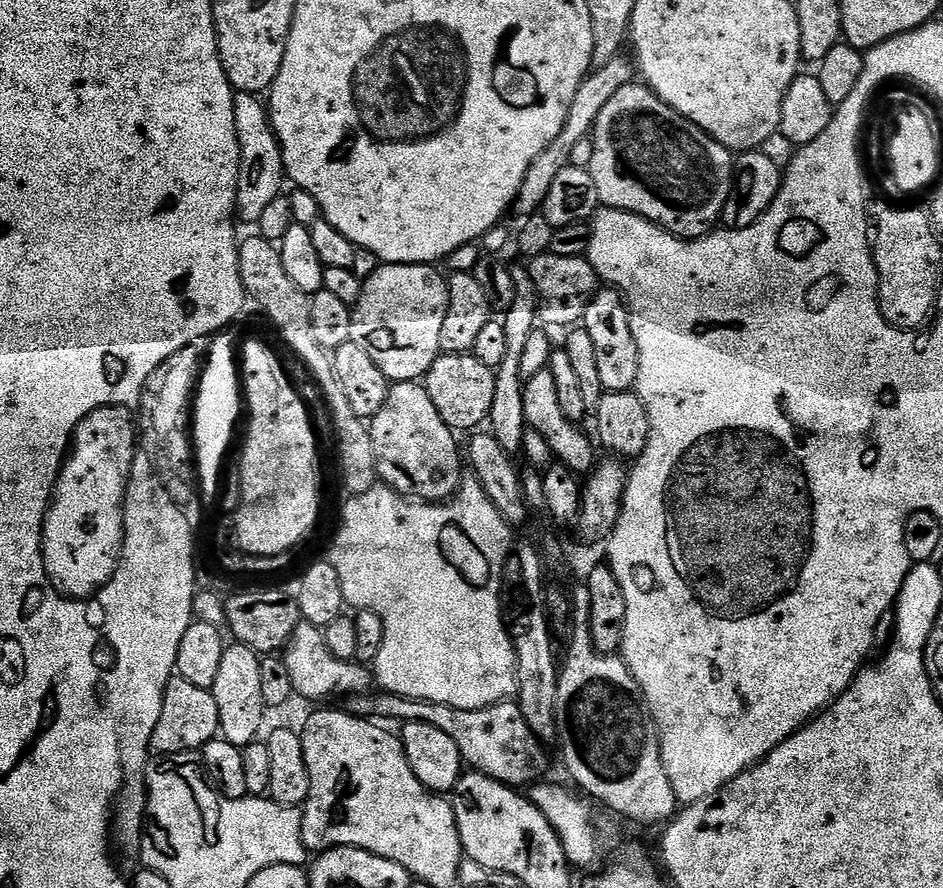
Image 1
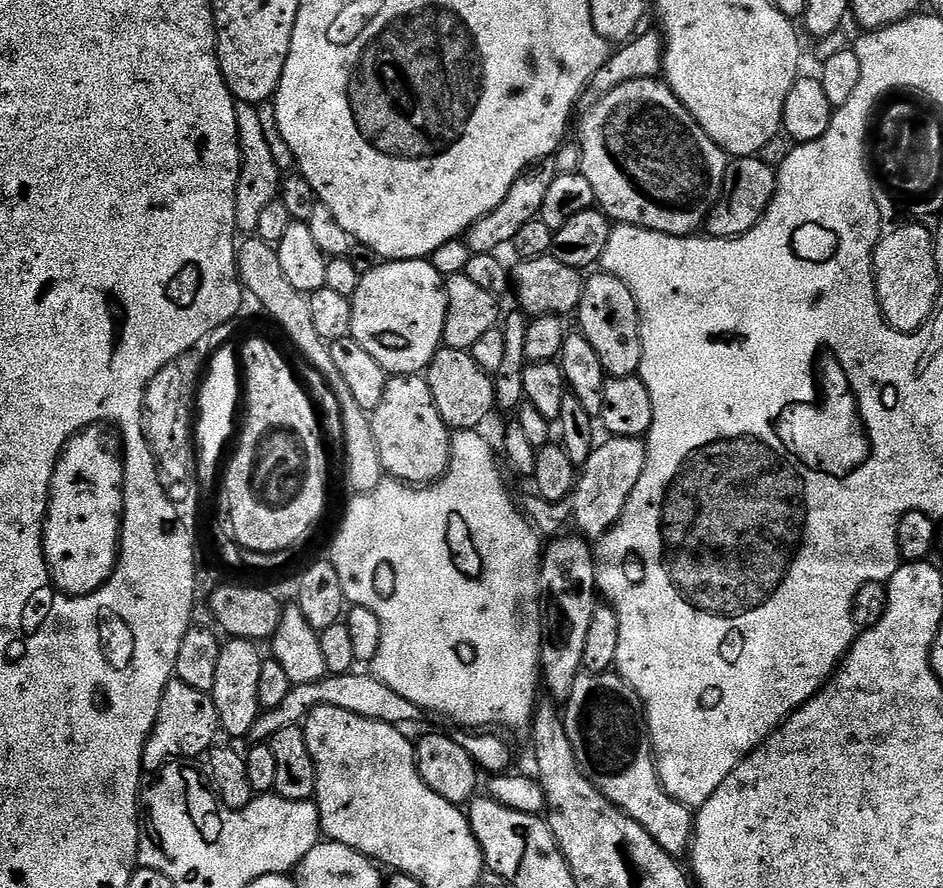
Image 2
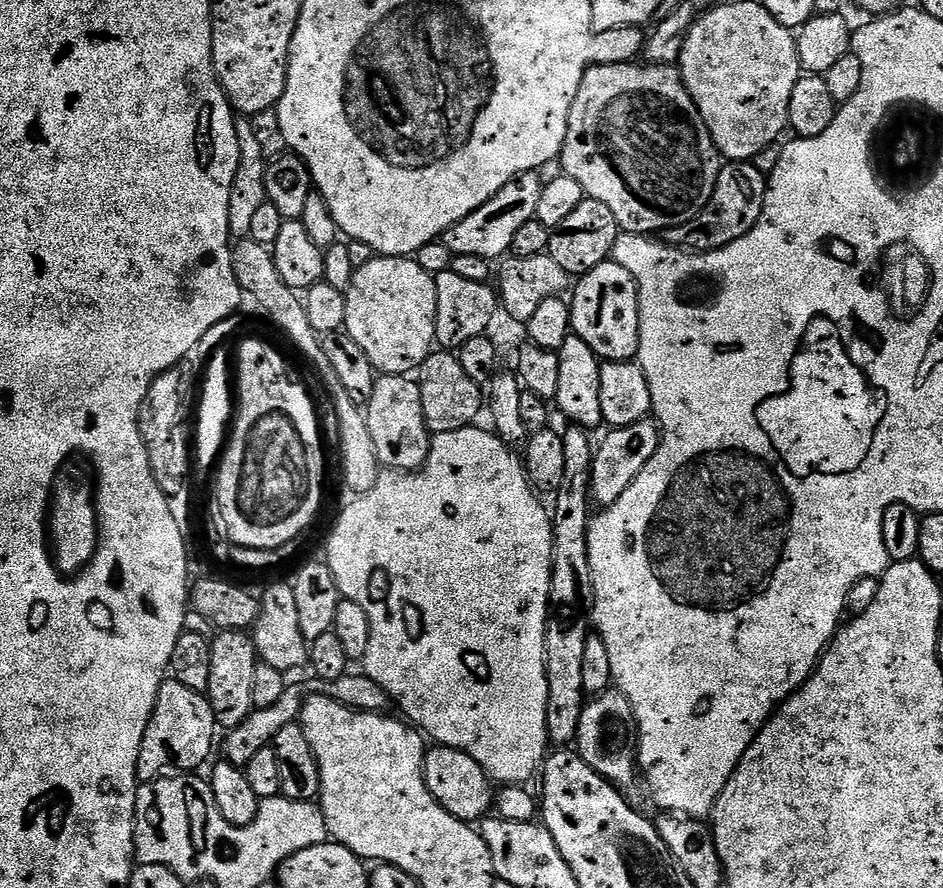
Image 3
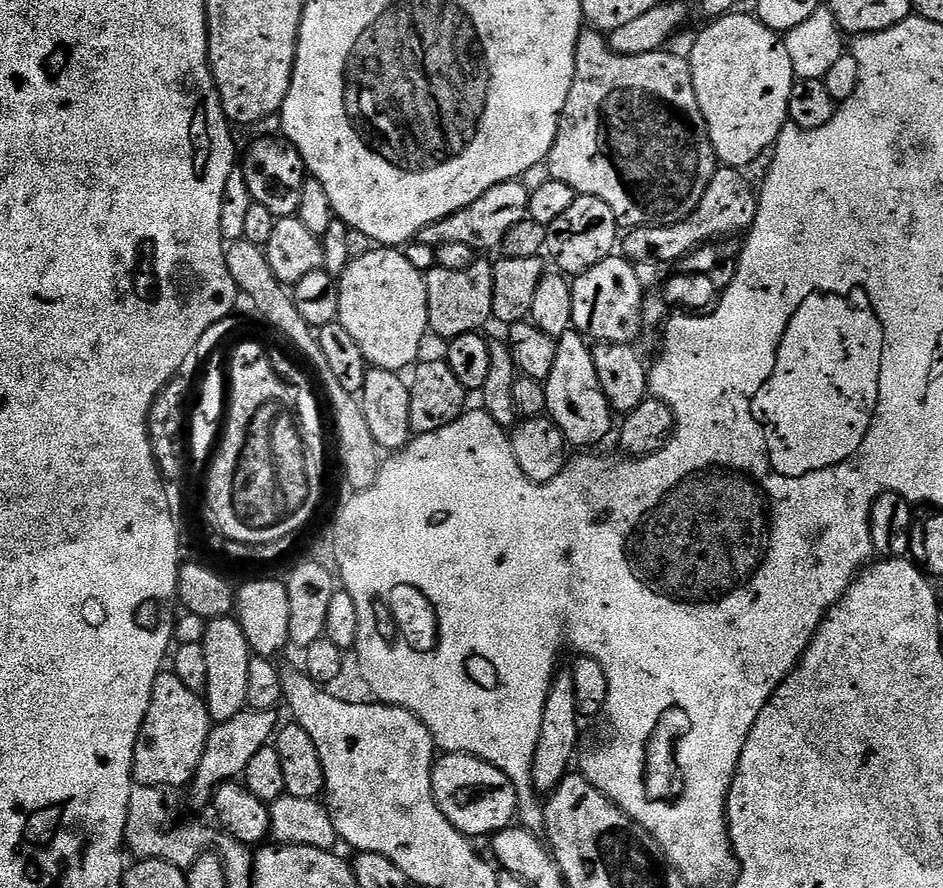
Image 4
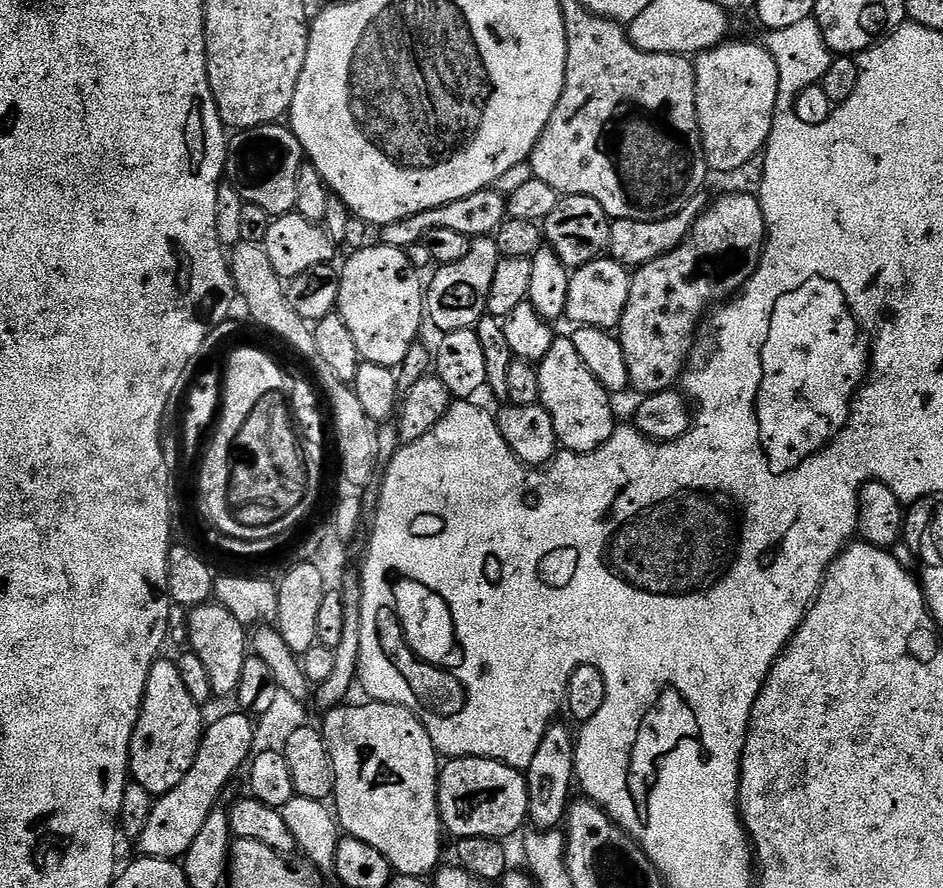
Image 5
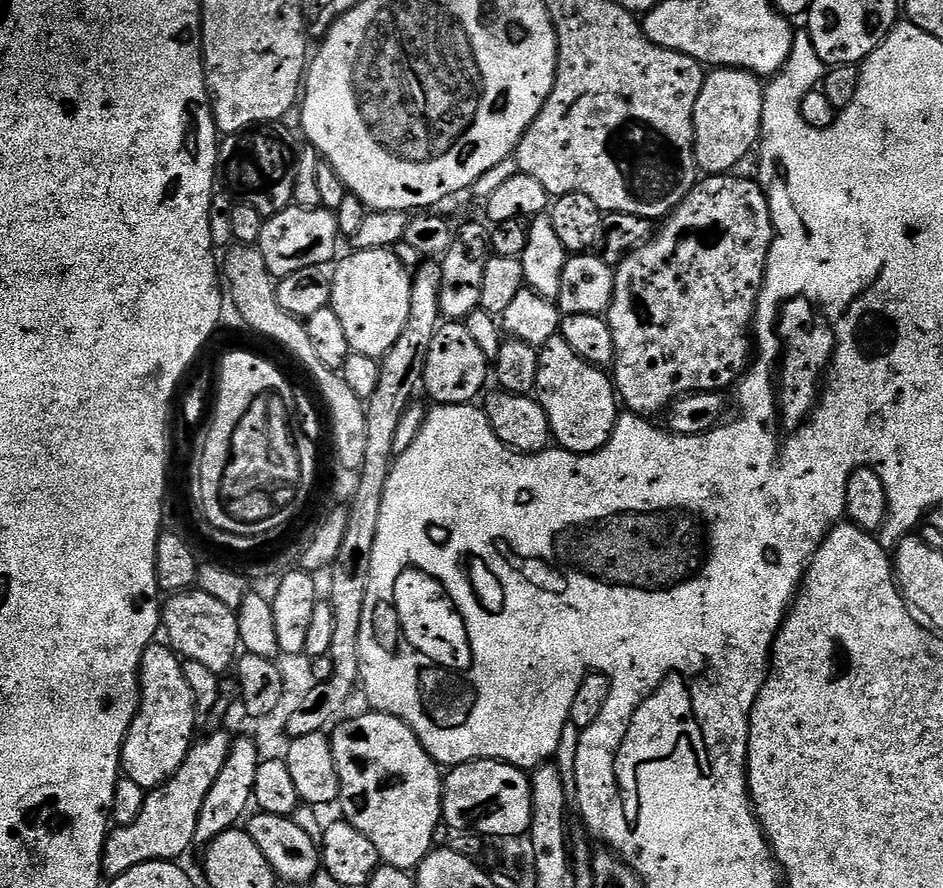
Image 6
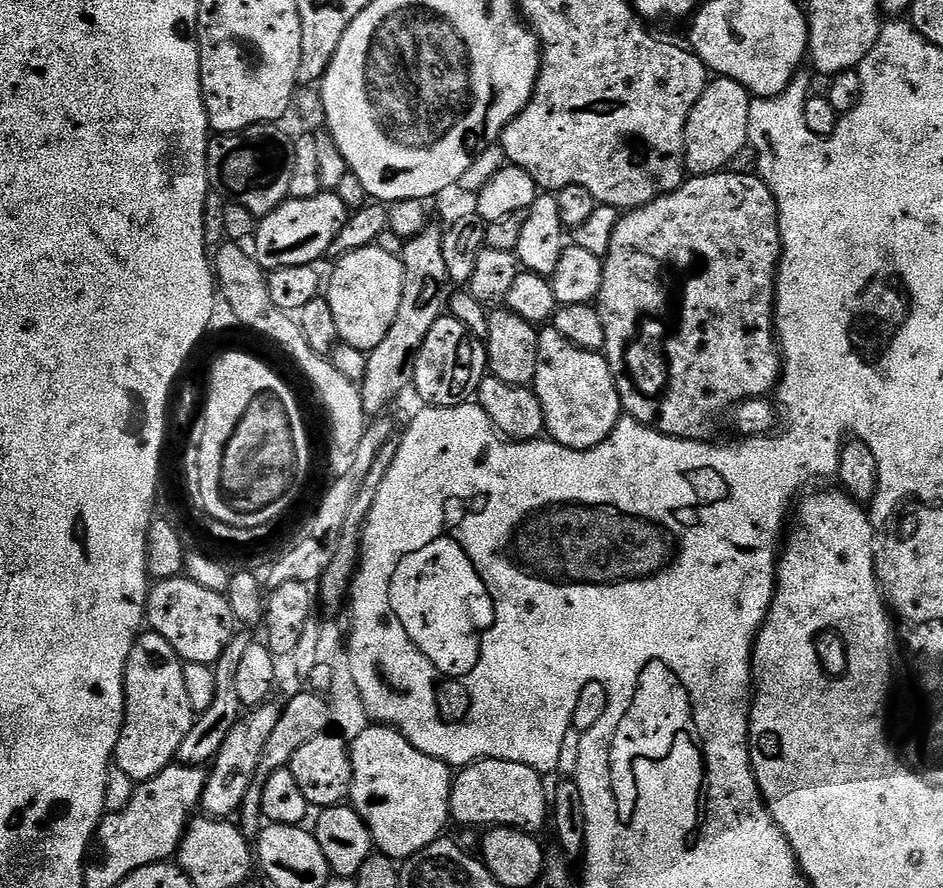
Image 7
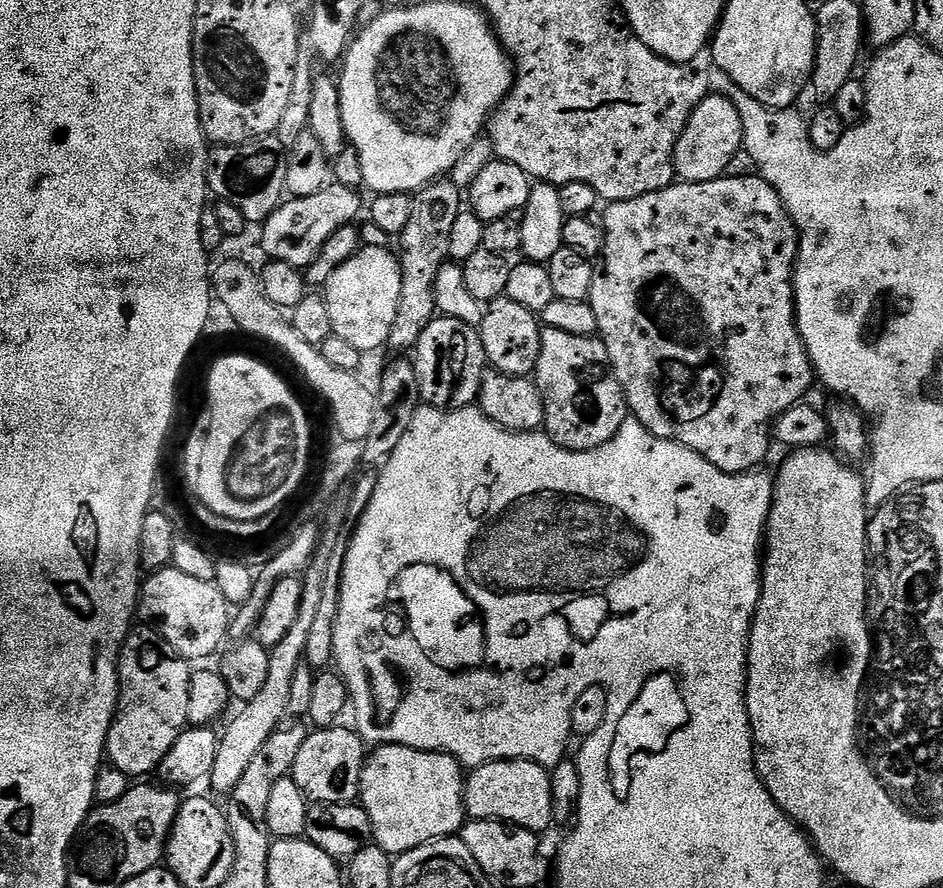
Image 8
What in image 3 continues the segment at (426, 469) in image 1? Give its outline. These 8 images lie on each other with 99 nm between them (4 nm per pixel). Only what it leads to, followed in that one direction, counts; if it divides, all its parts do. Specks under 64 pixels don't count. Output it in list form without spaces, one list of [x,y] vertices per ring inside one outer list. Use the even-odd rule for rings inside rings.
[[[377,375],[374,394],[370,394],[370,402],[366,405],[366,415],[374,450],[385,469],[415,472],[423,466],[432,445],[432,436],[422,414],[422,390],[411,375]]]

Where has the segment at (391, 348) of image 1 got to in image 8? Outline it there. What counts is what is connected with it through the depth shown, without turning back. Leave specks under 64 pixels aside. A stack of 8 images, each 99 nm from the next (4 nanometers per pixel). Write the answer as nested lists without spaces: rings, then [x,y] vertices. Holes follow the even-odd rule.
[[[361,247],[334,274],[322,289],[326,306],[330,306],[332,334],[350,342],[361,354],[376,352],[387,345],[394,318],[398,314],[398,298],[402,298],[400,262],[388,248]]]

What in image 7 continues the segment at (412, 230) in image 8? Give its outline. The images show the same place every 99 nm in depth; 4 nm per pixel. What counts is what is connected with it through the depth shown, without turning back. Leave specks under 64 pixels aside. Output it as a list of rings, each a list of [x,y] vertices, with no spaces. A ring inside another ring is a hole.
[[[429,226],[404,246],[402,259],[404,277],[402,278],[402,302],[398,302],[398,314],[390,334],[378,342],[368,353],[366,378],[358,385],[362,394],[364,413],[370,418],[380,418],[384,412],[404,391],[409,391],[414,380],[414,361],[420,353],[426,334],[438,318],[445,315],[450,308],[450,281],[446,270],[446,257],[442,255],[442,242],[445,229]]]

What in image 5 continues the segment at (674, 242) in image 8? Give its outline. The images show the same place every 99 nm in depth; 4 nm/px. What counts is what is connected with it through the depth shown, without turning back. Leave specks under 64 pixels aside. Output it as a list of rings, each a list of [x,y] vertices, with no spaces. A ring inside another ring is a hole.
[[[728,192],[723,195],[717,200],[713,199],[701,212],[700,217],[692,223],[690,234],[680,245],[631,273],[630,298],[620,319],[618,335],[626,354],[626,368],[630,370],[628,383],[633,389],[637,388],[640,394],[666,390],[677,383],[675,380],[680,375],[680,379],[685,375],[693,355],[696,323],[703,318],[704,311],[711,304],[719,305],[735,297],[760,265],[765,235],[764,215],[759,199],[751,192]]]

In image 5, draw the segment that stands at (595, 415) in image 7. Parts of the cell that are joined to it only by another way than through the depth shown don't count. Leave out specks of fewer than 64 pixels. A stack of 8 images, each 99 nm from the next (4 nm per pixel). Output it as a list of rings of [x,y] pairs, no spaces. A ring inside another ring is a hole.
[[[564,334],[557,335],[554,346],[546,353],[546,358],[538,362],[536,369],[540,387],[540,403],[554,418],[556,443],[569,452],[593,452],[598,450],[612,437],[612,431],[618,427],[618,420],[612,413],[613,397],[586,370],[586,362],[578,358],[574,342]]]

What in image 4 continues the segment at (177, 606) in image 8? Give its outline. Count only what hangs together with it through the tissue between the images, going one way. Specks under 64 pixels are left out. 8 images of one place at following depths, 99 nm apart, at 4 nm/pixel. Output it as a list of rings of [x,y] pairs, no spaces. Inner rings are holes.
[[[220,616],[217,620],[207,621],[203,646],[206,650],[208,685],[202,699],[208,705],[208,715],[213,721],[216,724],[225,723],[227,719],[234,718],[248,708],[246,674],[250,674],[250,662],[254,653],[239,620],[232,616]]]

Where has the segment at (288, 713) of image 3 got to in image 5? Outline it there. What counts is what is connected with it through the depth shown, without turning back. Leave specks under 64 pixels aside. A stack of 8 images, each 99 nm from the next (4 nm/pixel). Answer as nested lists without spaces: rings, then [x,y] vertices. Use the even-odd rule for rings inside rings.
[[[234,712],[205,727],[194,765],[190,766],[182,782],[164,796],[153,801],[151,814],[136,844],[143,857],[179,859],[189,850],[203,828],[208,816],[215,811],[222,790],[234,774],[249,761],[255,723],[247,713]]]

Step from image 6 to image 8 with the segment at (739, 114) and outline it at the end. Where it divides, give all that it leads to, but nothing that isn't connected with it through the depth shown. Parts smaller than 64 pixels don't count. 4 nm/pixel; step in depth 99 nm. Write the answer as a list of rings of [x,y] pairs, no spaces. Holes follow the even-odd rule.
[[[709,94],[690,114],[678,142],[674,146],[672,165],[676,167],[676,176],[685,184],[701,184],[719,180],[734,154],[744,146],[744,127],[738,110],[728,96]]]

